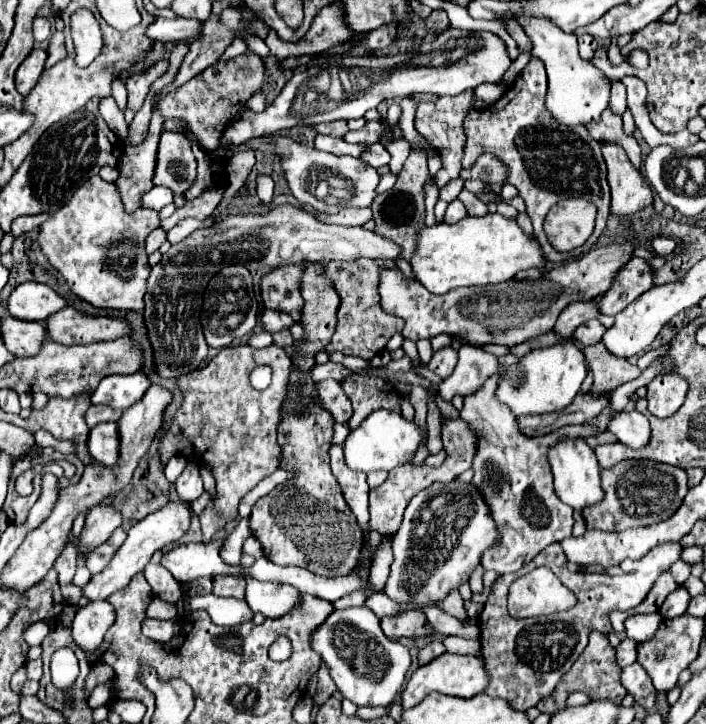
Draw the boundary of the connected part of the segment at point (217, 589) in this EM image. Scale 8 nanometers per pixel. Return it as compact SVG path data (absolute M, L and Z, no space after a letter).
M219 576L212 578L212 593L221 597L245 598L246 582L239 576Z

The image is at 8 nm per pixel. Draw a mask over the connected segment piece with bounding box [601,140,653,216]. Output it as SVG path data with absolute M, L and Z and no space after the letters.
M601 140L603 158L607 162L611 186L611 214L629 216L653 202L653 194L639 170L633 168L619 144Z

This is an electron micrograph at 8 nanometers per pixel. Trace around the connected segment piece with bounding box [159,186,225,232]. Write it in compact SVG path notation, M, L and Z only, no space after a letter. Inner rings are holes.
M217 186L215 192L213 192L213 188L211 188L209 192L203 192L203 196L195 198L195 200L191 200L191 202L185 202L185 206L177 208L177 212L175 212L171 218L161 220L159 228L163 228L163 230L167 232L167 230L171 230L179 220L183 220L183 218L187 218L187 216L197 218L197 220L209 218L209 214L211 214L211 212L217 208L217 204L221 202L223 192L225 192L225 188L221 186L221 190L219 190L219 186ZM195 214L197 214L197 216L195 216Z

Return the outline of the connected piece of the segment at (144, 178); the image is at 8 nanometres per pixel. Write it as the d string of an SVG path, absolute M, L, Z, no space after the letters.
M153 110L149 134L141 146L127 146L119 158L119 178L115 186L119 188L123 206L127 212L139 208L139 198L153 186L151 178L155 172L157 144L163 130L163 118Z

